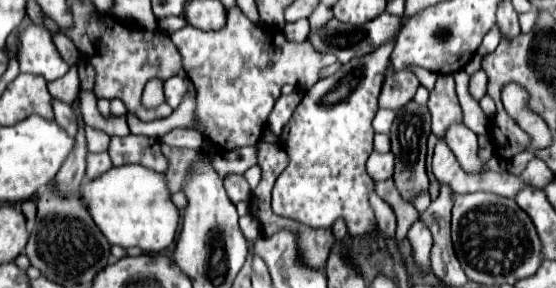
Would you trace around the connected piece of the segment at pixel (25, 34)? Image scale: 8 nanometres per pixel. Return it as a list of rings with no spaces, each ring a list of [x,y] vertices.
[[[30,24],[22,30],[18,62],[20,72],[44,76],[48,82],[58,80],[68,72],[68,64],[58,54],[50,34],[36,24]]]

